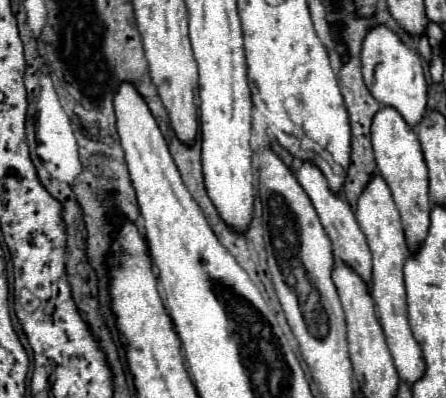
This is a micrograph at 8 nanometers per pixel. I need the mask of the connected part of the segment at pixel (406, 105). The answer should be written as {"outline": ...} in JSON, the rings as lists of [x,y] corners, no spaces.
{"outline":[[[378,25],[366,35],[362,45],[362,73],[366,87],[370,89],[370,93],[374,93],[374,99],[380,105],[394,107],[410,127],[422,121],[428,103],[428,87],[420,57],[410,51],[388,27]]]}

